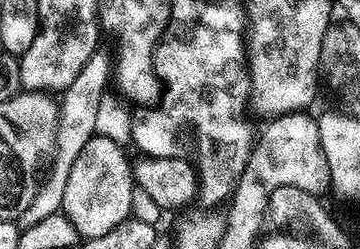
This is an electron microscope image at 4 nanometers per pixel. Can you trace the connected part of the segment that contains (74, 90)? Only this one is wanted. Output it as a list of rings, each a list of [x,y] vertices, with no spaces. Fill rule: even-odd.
[[[95,51],[88,65],[80,69],[76,81],[72,81],[72,85],[68,85],[66,90],[61,92],[58,103],[58,128],[52,152],[54,164],[50,167],[50,176],[47,179],[45,176],[36,197],[32,197],[32,205],[28,205],[28,209],[24,209],[24,213],[16,221],[22,231],[32,229],[36,221],[44,221],[44,217],[52,217],[62,210],[64,189],[68,186],[68,173],[72,173],[72,165],[75,164],[76,157],[80,157],[80,149],[84,149],[84,145],[88,145],[90,138],[96,134],[96,113],[100,109],[102,96],[107,94],[112,83],[112,61],[104,51]]]

